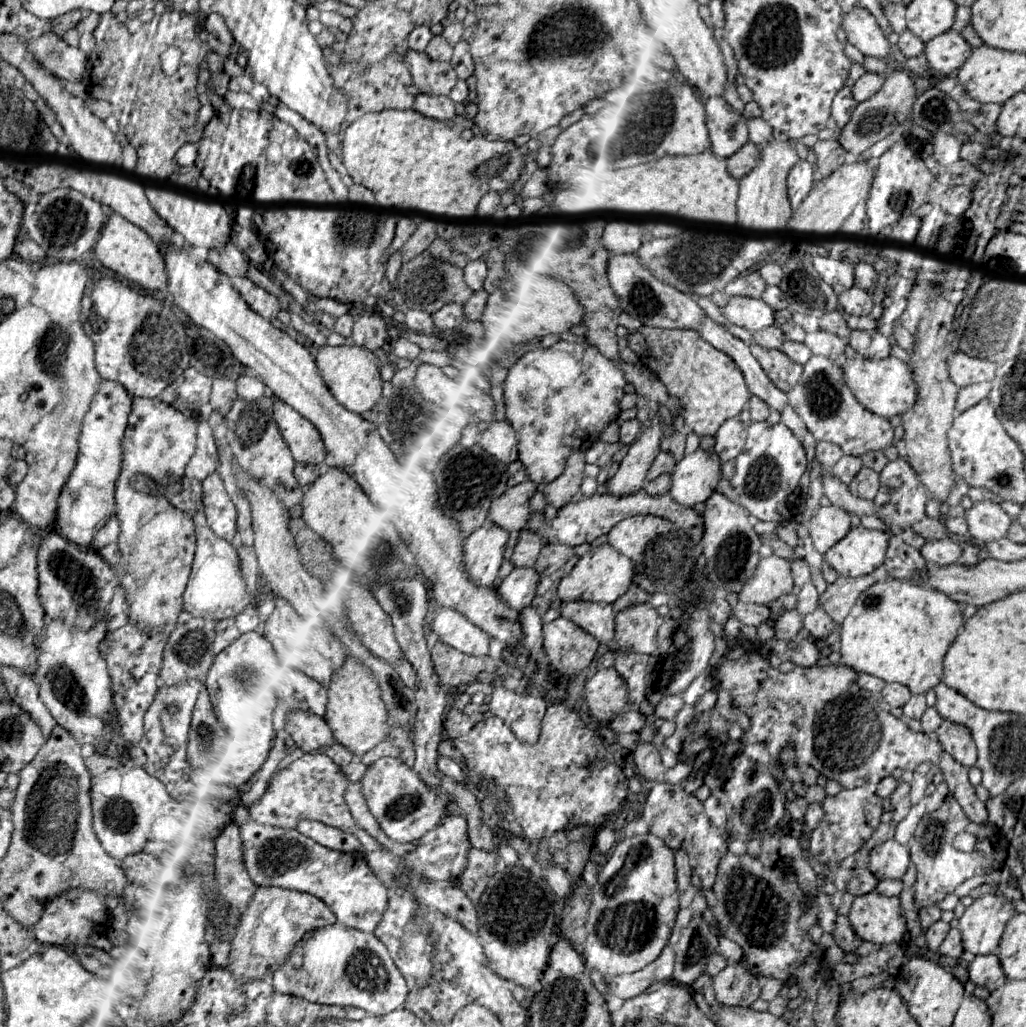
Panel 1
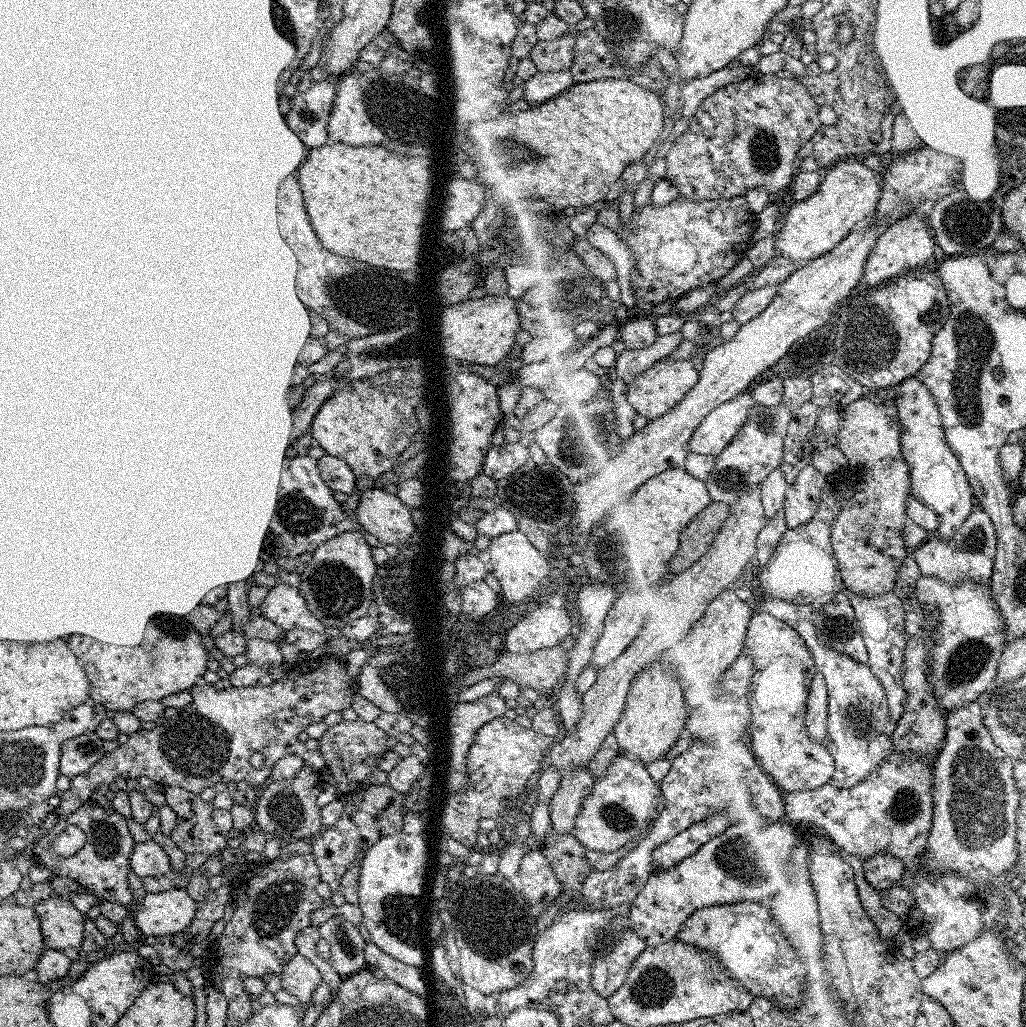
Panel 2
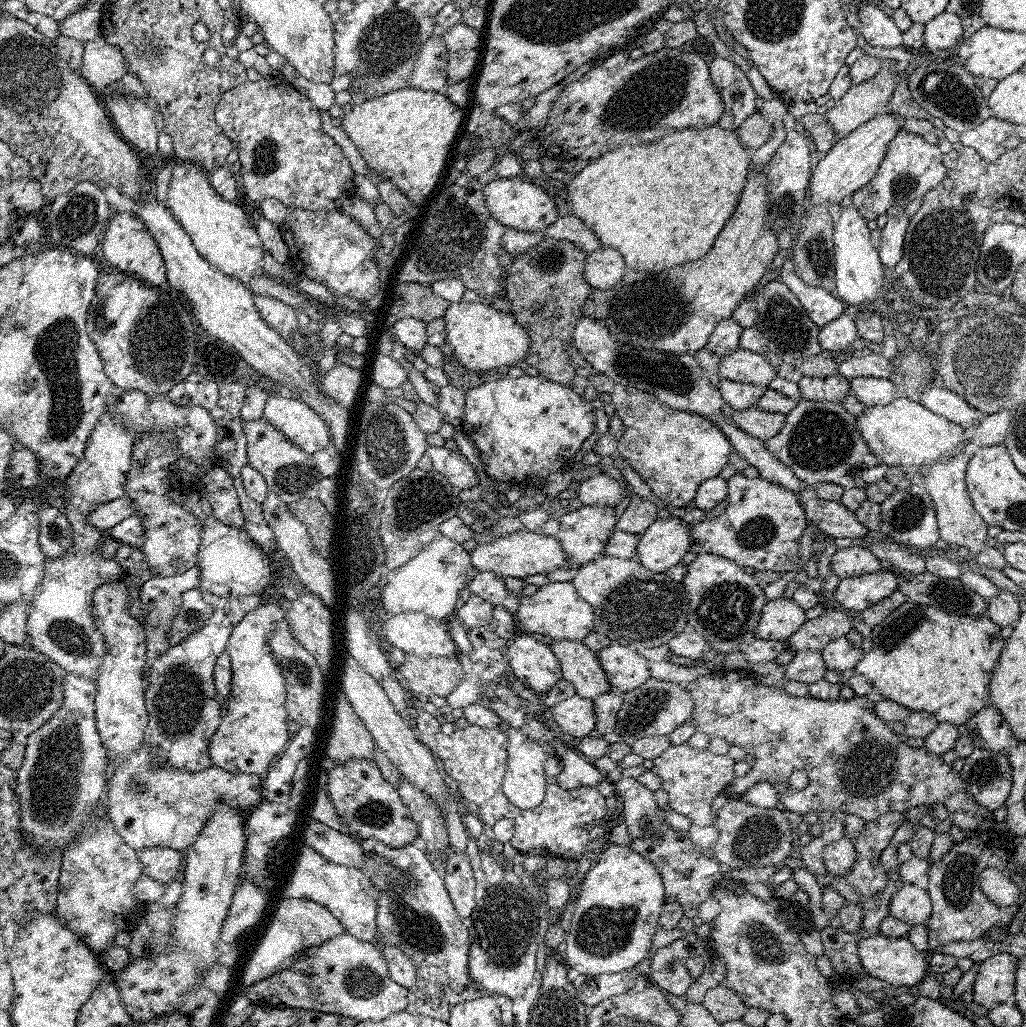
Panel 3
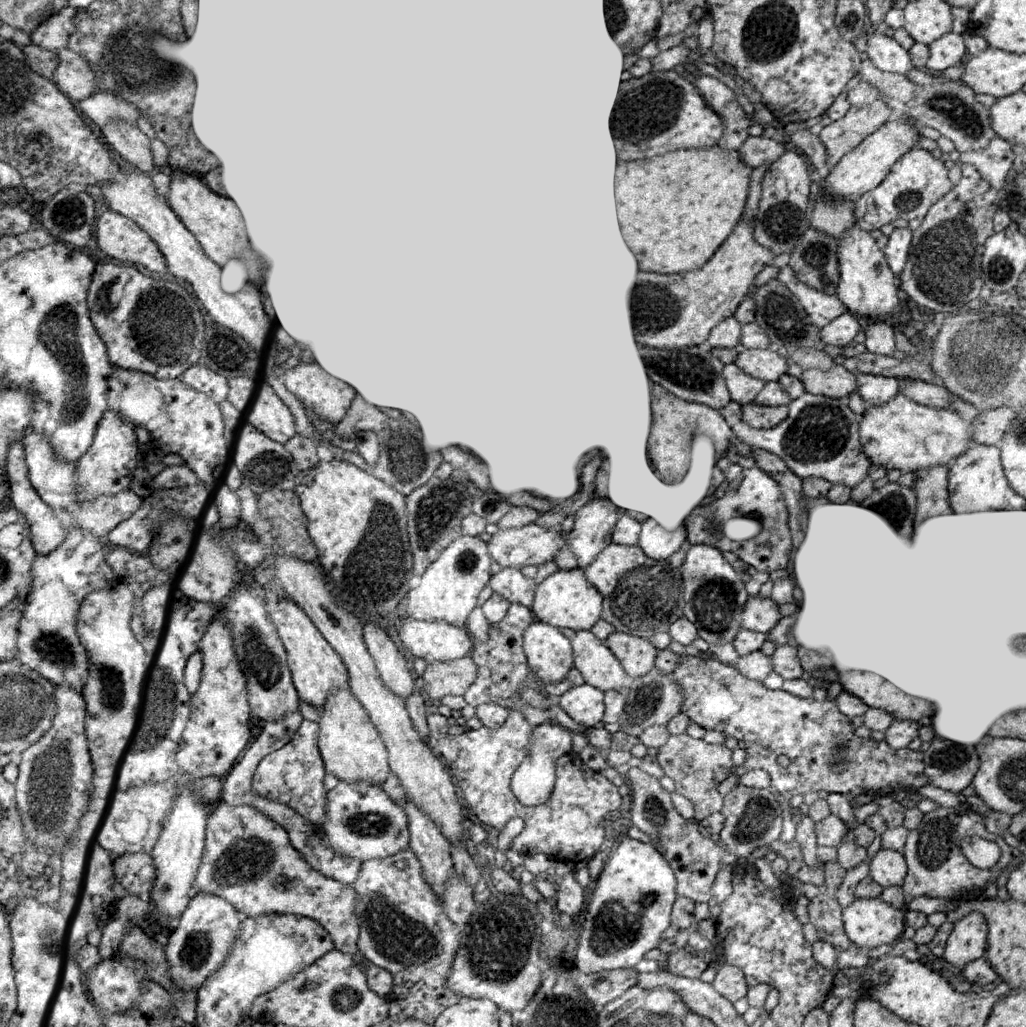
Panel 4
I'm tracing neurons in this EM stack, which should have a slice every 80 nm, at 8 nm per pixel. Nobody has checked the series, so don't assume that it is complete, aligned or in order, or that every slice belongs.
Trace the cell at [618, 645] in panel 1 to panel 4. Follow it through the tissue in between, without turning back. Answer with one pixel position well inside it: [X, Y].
[638, 656]

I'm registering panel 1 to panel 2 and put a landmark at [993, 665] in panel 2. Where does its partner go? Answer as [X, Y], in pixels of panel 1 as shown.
[38, 685]

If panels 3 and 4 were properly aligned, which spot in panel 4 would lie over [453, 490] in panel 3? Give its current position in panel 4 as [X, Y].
[474, 488]

